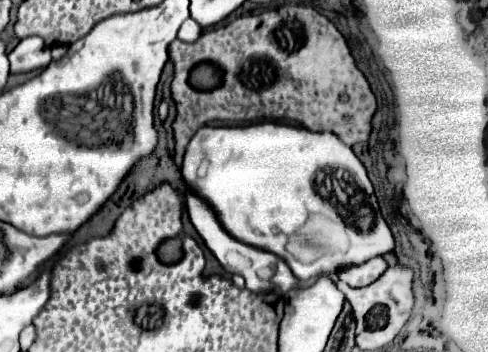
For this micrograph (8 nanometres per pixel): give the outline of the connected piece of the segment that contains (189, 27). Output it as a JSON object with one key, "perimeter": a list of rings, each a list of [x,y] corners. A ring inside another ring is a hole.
{"perimeter":[[[188,19],[188,21],[180,27],[180,31],[178,31],[178,39],[180,39],[180,41],[186,41],[186,43],[192,43],[192,41],[196,41],[196,39],[200,37],[200,33],[202,33],[200,25],[198,25],[196,21]]]}

